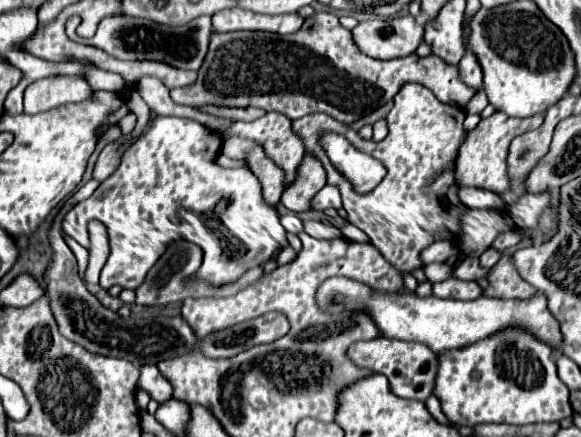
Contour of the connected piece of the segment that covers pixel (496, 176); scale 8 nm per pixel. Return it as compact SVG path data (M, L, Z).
M496 111L488 119L482 119L480 125L470 133L470 137L460 147L460 153L458 153L458 159L456 159L456 181L460 185L480 187L480 189L488 189L492 193L510 191L512 181L508 177L508 163L506 163L508 147L510 147L514 137L540 127L542 119L544 119L544 115L532 115L532 117L526 117L526 119L516 119L516 117L508 117L500 111Z

